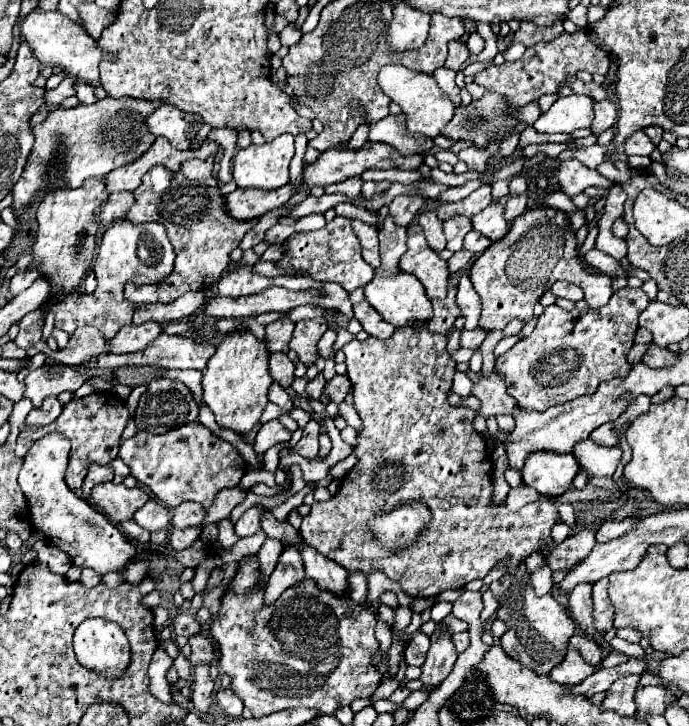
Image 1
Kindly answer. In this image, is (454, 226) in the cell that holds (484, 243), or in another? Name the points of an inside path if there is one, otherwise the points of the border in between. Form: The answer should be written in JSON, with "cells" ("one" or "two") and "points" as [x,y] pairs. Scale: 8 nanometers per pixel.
{"cells":"two","points":[[463,249],[465,236],[469,232],[471,232],[471,230],[474,229]]}

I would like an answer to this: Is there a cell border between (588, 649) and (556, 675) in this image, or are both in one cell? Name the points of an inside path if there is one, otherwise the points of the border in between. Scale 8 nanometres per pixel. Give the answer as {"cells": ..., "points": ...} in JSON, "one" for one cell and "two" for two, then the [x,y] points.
{"cells":"two","points":[[568,645],[574,646],[583,657],[583,660],[595,667]]}

